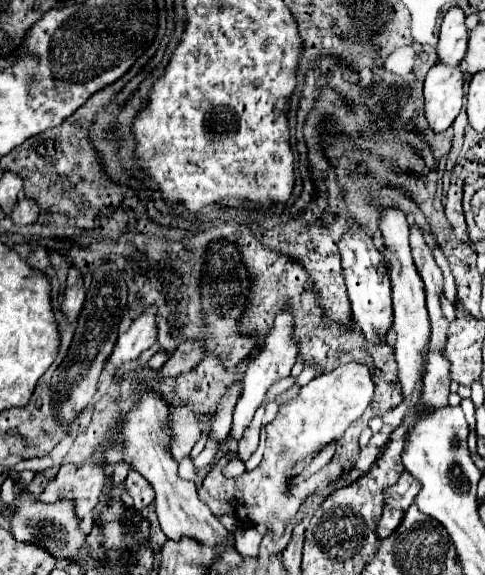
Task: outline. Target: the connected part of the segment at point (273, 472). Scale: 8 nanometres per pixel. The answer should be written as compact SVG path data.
M360 363L340 365L330 373L318 375L300 389L298 397L282 405L274 421L264 427L268 437L262 463L252 471L244 471L240 477L228 479L221 471L228 462L227 456L223 456L198 487L200 501L204 501L216 517L232 515L240 523L260 529L270 539L280 539L290 519L294 519L300 507L306 503L306 497L292 495L292 477L286 471L292 471L298 463L314 457L326 445L340 439L342 433L358 417L362 417L366 407L372 403L372 395L374 383L370 371Z

